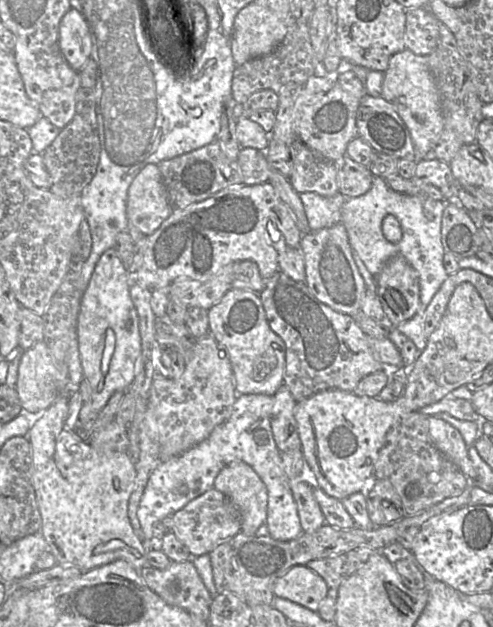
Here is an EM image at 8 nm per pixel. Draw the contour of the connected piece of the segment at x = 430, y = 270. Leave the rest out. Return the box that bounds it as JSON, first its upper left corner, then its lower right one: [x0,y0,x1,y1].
[341,176,449,351]

